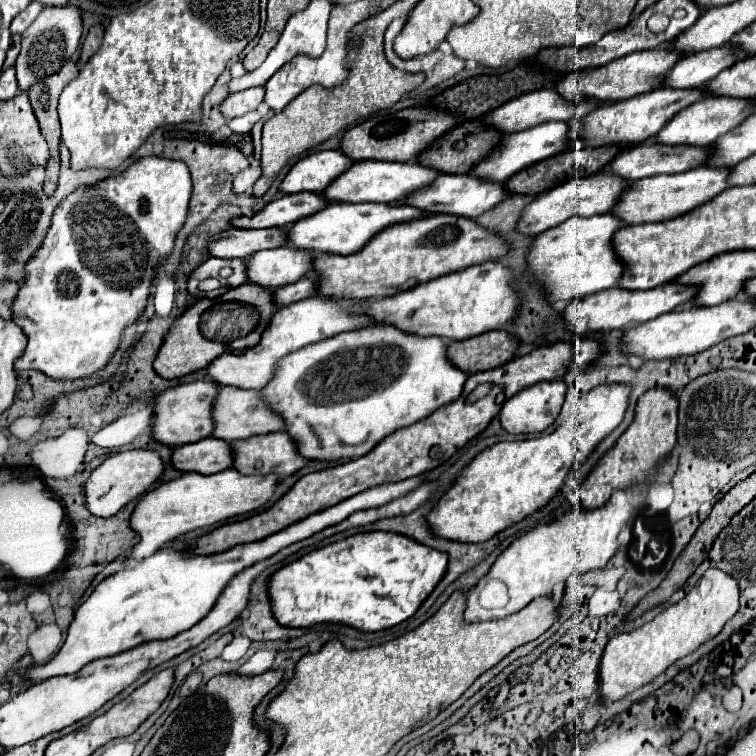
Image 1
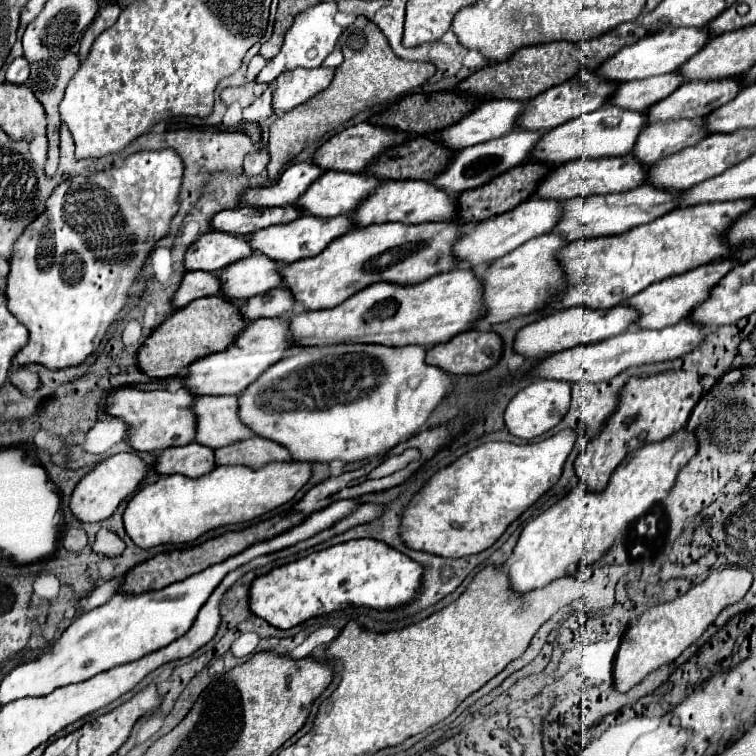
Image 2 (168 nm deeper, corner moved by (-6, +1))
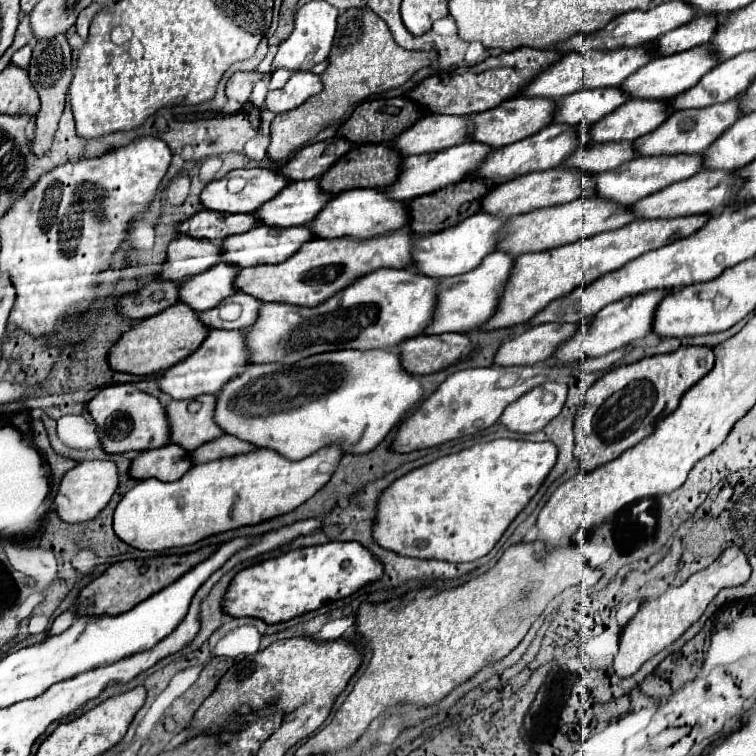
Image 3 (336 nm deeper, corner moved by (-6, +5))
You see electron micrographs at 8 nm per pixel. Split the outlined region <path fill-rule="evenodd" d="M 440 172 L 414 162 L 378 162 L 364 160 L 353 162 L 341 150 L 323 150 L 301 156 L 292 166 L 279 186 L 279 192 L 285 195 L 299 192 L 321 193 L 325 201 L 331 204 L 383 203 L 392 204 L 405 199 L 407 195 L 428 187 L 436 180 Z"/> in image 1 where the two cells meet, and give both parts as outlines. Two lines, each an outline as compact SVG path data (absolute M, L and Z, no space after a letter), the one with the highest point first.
M323 150L301 156L279 186L285 195L299 192L322 193L342 172L353 165L341 150Z
M364 160L353 162L352 166L337 176L332 184L325 187L325 190L322 190L321 196L325 197L325 201L331 204L361 204L366 202L392 204L405 199L407 195L412 195L420 188L428 187L438 175L440 172L427 168L419 164L418 161L378 162Z

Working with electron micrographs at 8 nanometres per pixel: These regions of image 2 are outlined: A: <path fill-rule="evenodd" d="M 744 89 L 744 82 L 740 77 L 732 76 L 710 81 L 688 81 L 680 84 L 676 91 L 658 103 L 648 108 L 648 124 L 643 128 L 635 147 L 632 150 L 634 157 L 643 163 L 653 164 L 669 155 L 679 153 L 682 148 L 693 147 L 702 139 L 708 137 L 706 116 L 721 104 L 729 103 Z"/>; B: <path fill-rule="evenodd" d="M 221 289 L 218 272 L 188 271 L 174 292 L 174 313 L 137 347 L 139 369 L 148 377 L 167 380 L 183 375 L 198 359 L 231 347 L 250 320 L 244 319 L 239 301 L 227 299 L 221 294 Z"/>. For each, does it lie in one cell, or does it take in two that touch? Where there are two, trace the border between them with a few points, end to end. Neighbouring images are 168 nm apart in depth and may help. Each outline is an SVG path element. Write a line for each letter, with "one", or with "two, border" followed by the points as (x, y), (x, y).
A: two, border (705, 117), (680, 117), (648, 124)
B: two, border (220, 294), (196, 298), (176, 309)

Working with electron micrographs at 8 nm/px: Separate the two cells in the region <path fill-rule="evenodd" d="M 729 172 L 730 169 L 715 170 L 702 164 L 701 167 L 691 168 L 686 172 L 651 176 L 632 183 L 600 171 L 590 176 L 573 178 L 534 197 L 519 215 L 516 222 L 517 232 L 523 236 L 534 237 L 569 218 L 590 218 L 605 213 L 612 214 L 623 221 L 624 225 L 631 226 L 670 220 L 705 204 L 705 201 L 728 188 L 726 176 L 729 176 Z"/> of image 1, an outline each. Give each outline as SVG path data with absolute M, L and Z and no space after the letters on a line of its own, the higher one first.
M702 164L701 167L691 168L686 172L651 176L628 183L622 191L620 199L617 200L617 204L614 204L608 213L623 221L624 225L631 226L682 216L682 214L690 212L700 204L705 204L705 201L711 200L718 193L723 192L725 188L728 188L726 176L729 176L729 172L730 169L715 170Z
M600 171L590 176L570 179L565 184L560 184L559 187L551 188L534 197L534 200L529 202L519 215L516 222L517 232L523 236L534 237L572 217L590 218L590 216L608 213L610 208L617 204L627 185L625 180L617 179L613 175L605 175Z

